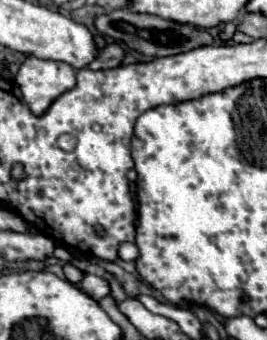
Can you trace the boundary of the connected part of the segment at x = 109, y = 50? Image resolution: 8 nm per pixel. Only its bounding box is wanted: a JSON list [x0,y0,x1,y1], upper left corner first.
[88,43,124,71]

